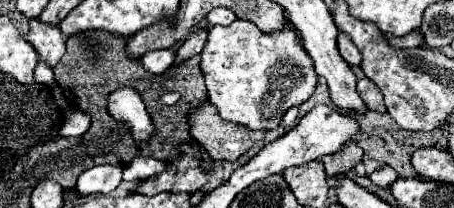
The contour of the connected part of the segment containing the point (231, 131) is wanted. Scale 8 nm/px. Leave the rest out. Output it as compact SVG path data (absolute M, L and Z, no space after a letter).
M210 102L190 112L188 124L190 124L190 136L214 160L236 162L246 150L254 146L254 142L262 140L264 136L264 130L250 130L242 124L222 120L218 110Z

